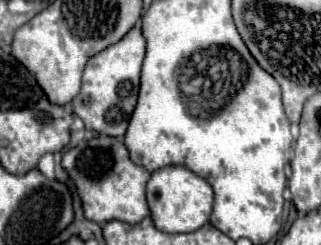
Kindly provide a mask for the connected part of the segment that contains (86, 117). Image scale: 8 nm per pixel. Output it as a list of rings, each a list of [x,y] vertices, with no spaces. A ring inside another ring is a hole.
[[[136,23],[118,43],[94,55],[82,75],[82,89],[74,97],[74,113],[84,121],[86,129],[106,133],[110,137],[124,137],[130,115],[136,107],[140,69],[146,55],[146,39],[142,35],[140,23]]]

